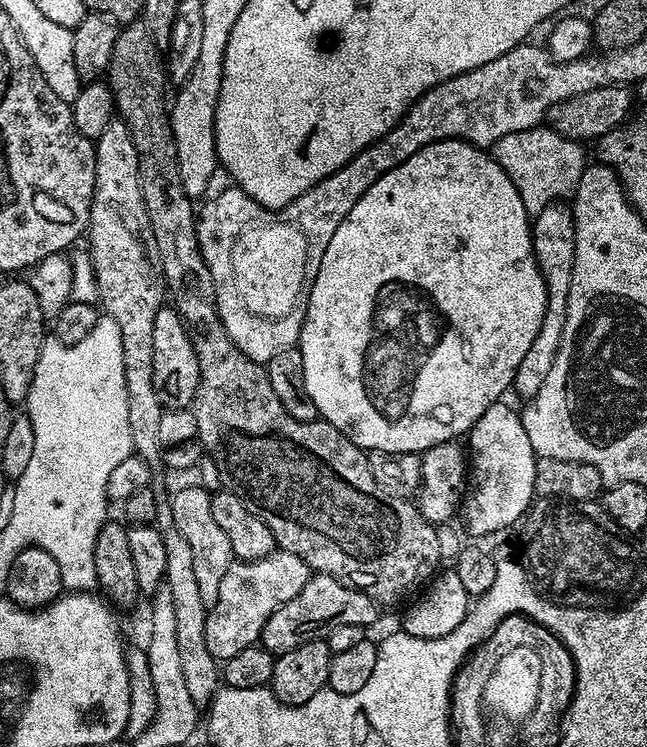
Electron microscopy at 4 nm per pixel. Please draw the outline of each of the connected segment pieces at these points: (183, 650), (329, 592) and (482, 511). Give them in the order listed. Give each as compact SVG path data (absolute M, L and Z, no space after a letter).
M175 526L163 529L166 542L166 584L172 590L174 616L178 622L178 654L182 657L182 674L186 677L186 686L190 696L198 706L207 706L212 702L222 680L222 672L218 662L206 648L206 618L208 608L202 602L202 593L198 590L198 582L194 575L194 554L186 538Z
M312 574L309 575L306 586L302 586L302 590L298 590L298 594L290 598L290 602L278 606L278 610L270 614L259 643L273 654L289 652L308 640L317 639L321 635L320 628L327 629L338 624L369 626L368 624L376 620L376 611L377 605L365 592L348 587L344 581L337 580L335 576Z
M504 402L490 405L486 414L467 433L466 452L470 457L463 512L468 528L476 536L500 532L519 521L534 503L537 454L530 446L526 426L519 411L508 413Z

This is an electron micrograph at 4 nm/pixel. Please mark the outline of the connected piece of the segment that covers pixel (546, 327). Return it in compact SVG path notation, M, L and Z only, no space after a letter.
M564 202L547 204L541 212L535 213L532 225L532 245L536 250L536 261L546 282L546 314L542 314L542 326L530 350L526 350L522 363L516 371L514 392L524 398L538 394L562 342L562 330L566 326L566 302L570 302L570 282L574 278L574 214L571 207Z

